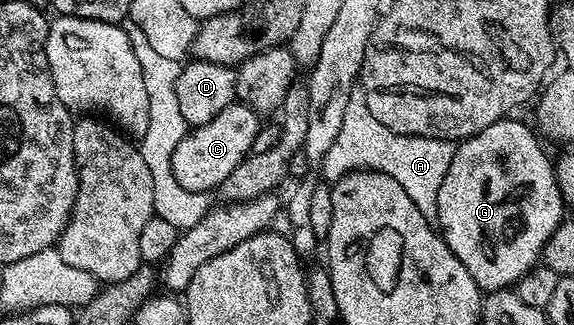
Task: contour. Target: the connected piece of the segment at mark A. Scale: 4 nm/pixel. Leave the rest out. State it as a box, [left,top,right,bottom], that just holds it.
[320,89,456,221]

